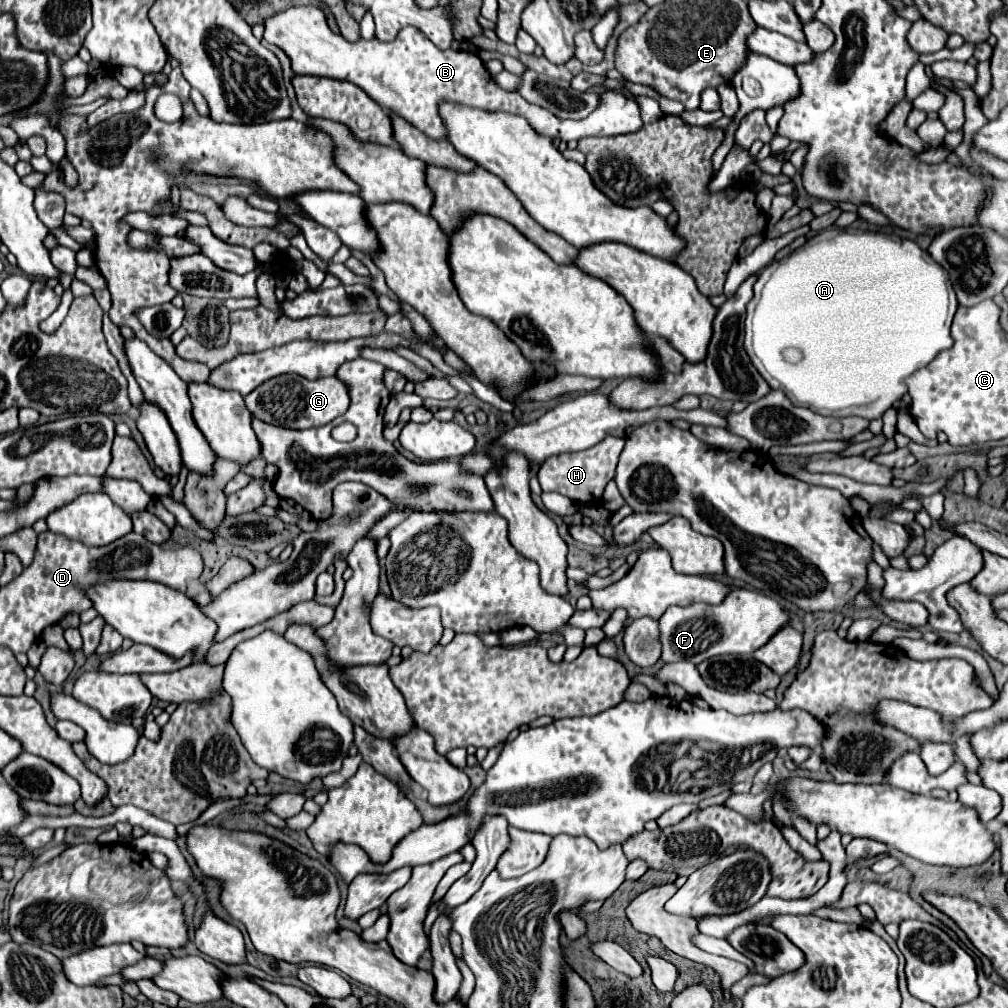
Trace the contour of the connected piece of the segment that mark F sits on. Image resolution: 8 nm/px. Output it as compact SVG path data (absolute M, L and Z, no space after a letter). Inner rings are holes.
M732 589L720 605L694 603L688 607L670 607L660 619L660 641L662 641L662 661L690 661L694 665L716 657L716 655L752 655L756 649L764 647L768 639L782 625L788 625L790 617L784 607L758 591Z

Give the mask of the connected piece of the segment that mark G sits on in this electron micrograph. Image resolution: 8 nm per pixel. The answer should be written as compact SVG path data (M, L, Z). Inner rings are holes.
M292 373L268 379L260 387L256 387L256 391L252 391L252 395L244 397L244 401L246 401L248 411L252 411L254 417L258 417L266 423L290 427L290 429L322 427L322 425L334 421L336 417L344 415L344 411L350 405L346 385L338 377L324 377L324 379L308 381L308 379L292 375Z

